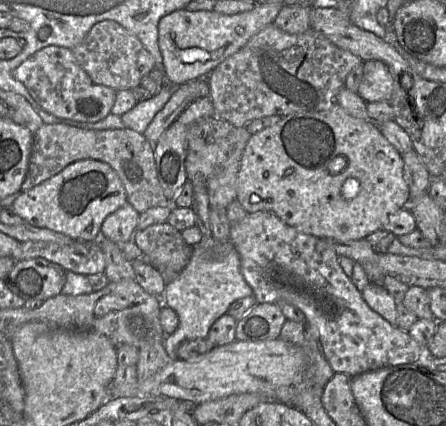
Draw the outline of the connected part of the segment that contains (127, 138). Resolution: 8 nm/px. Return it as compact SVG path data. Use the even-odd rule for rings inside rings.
M44 123L33 133L28 171L18 192L26 192L58 174L67 165L85 159L98 160L110 165L124 185L127 203L139 213L153 207L166 207L172 204L165 196L158 180L153 145L144 134L126 127L93 130L65 124Z

